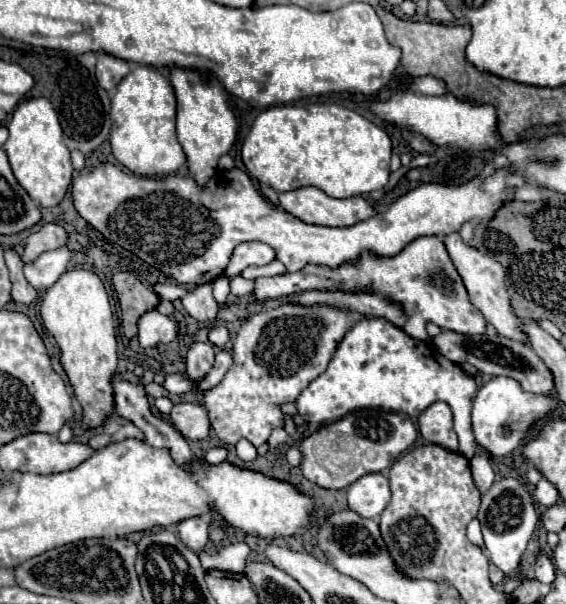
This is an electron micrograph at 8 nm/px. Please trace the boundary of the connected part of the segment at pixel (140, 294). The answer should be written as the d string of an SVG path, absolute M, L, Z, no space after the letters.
M126 271L114 273L112 283L122 309L122 331L128 339L132 339L138 333L138 319L146 311L154 309L160 303L160 297L152 287L144 287L132 273Z

